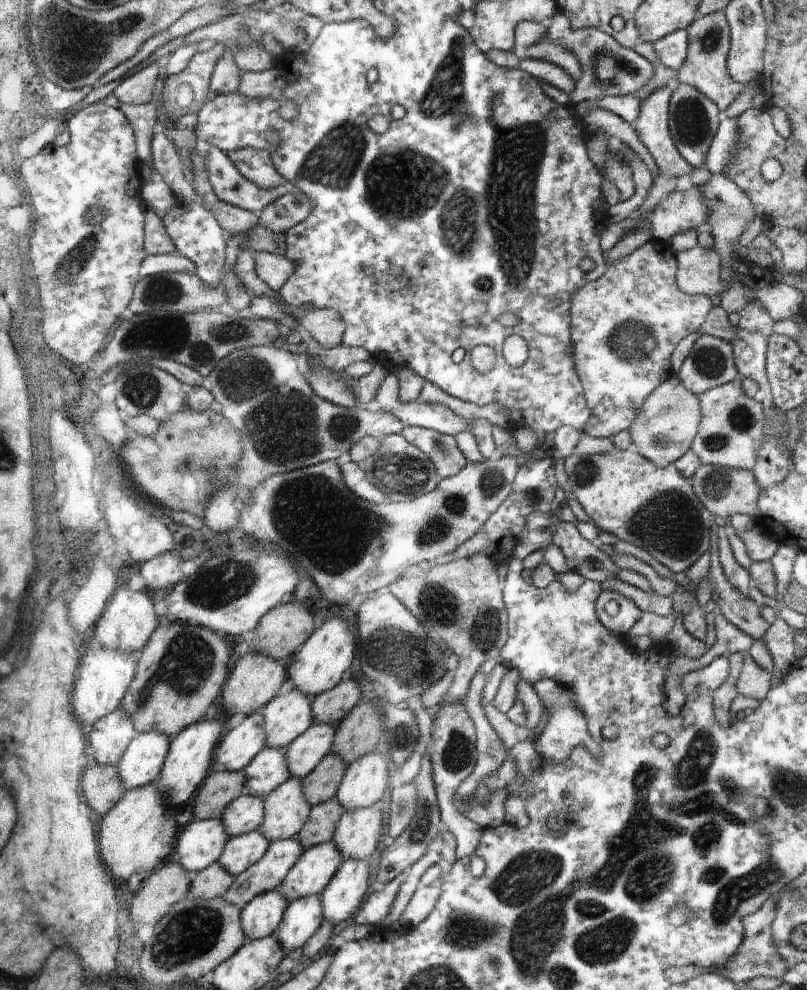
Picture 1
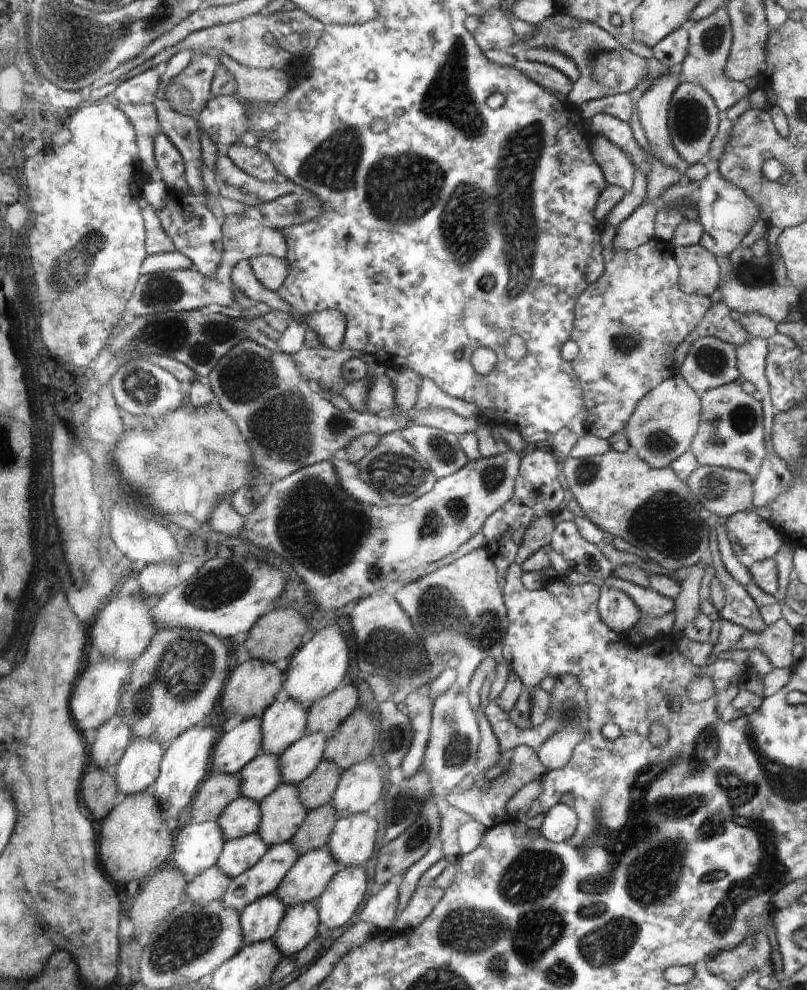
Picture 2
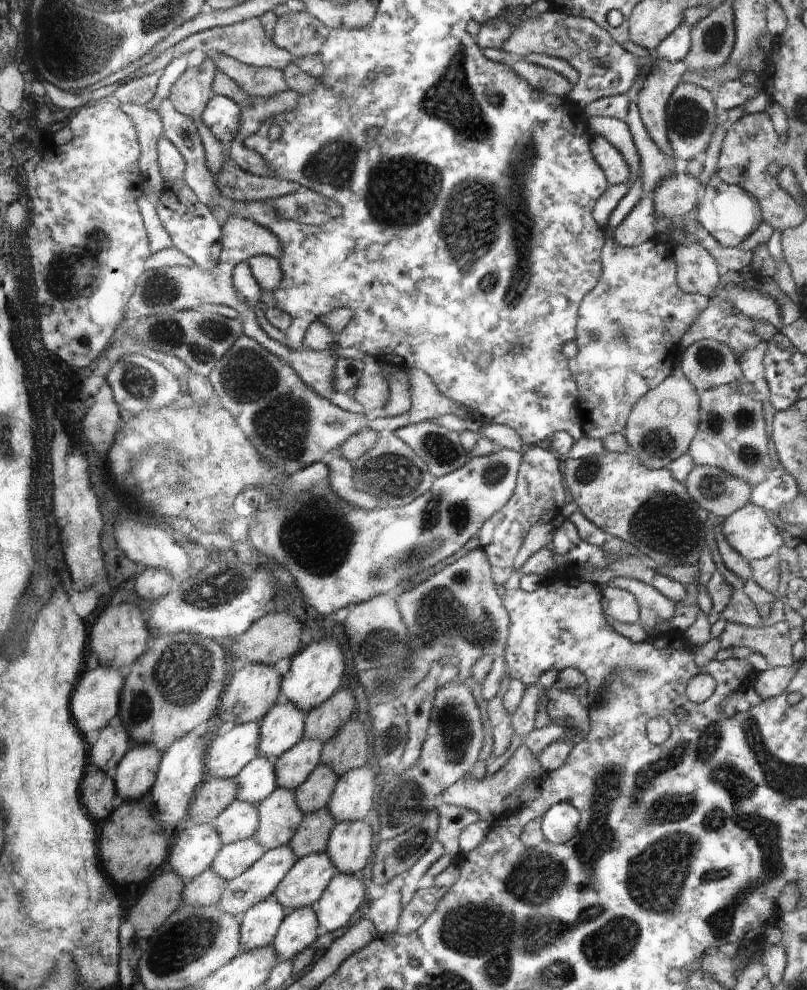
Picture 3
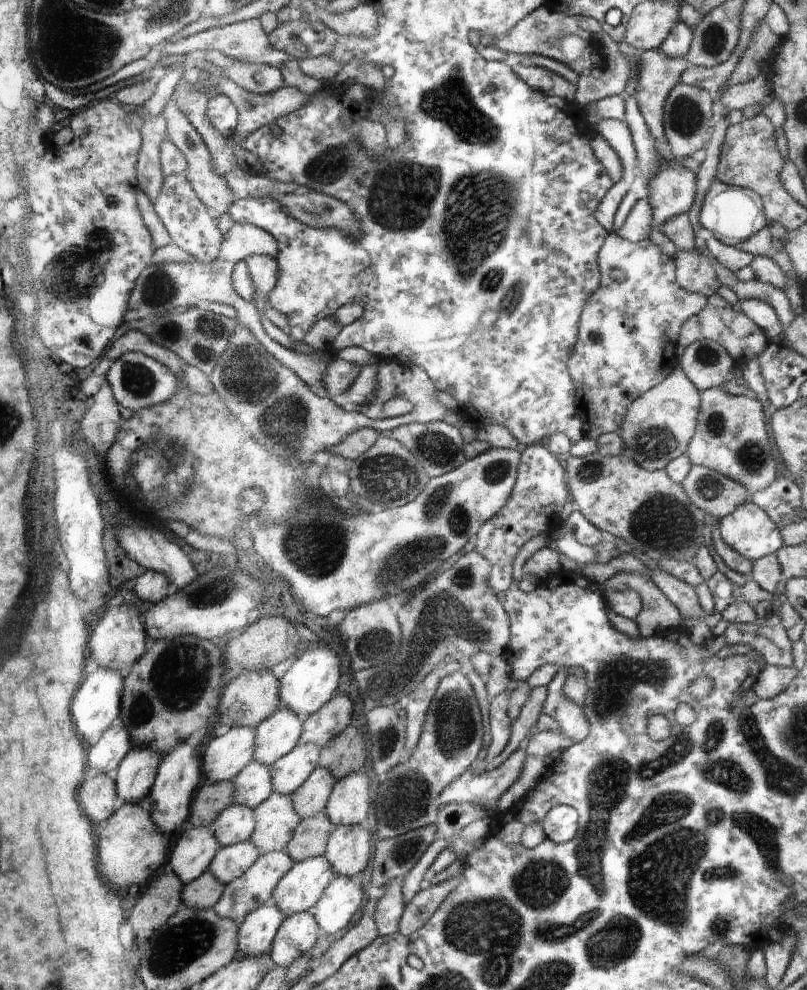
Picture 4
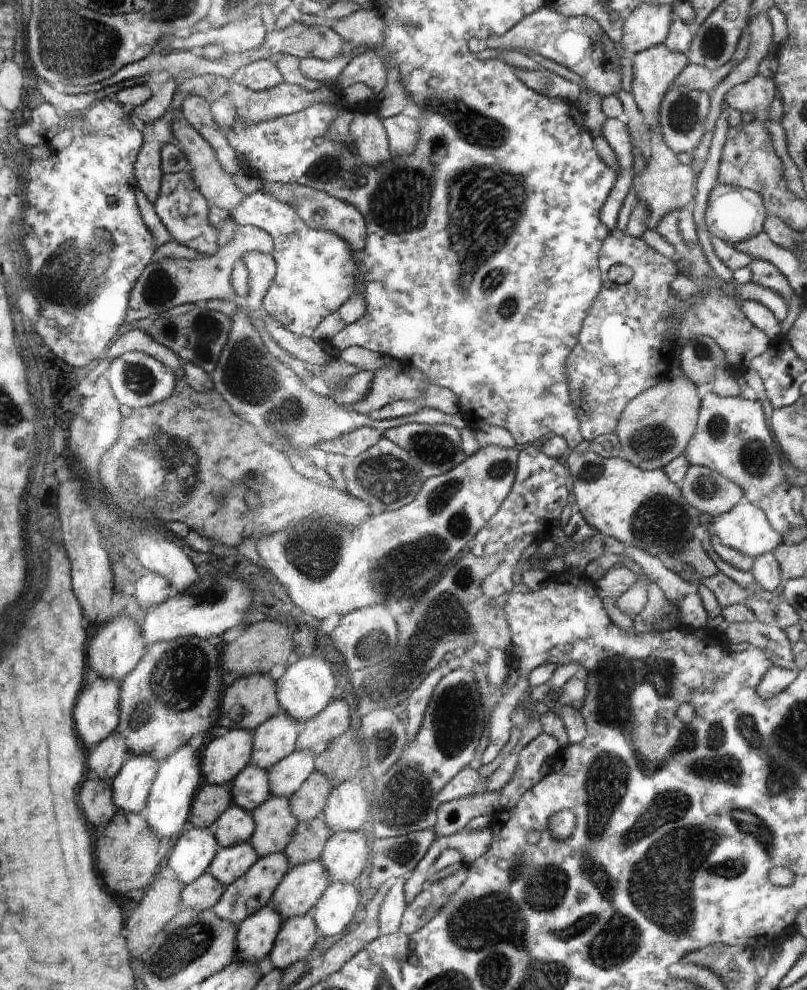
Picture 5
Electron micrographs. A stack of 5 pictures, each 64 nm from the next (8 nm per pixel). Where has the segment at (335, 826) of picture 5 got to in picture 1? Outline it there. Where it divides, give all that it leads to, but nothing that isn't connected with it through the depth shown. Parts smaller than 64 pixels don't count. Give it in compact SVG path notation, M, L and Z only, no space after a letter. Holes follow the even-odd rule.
M374 750L350 764L345 780L338 790L338 802L345 810L358 810L376 804L388 786L388 760Z

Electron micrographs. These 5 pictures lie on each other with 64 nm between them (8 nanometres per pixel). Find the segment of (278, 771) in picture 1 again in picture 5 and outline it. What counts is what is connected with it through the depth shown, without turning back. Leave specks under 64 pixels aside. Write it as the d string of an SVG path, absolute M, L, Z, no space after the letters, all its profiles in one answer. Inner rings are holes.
M249 764L234 783L234 805L252 812L264 804L270 796L269 771Z

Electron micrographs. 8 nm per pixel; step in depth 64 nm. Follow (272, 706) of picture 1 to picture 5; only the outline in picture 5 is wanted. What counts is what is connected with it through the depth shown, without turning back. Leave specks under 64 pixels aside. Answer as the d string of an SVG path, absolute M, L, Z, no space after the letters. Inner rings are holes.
M281 710L253 731L253 756L250 764L268 770L292 754L300 737L301 723Z

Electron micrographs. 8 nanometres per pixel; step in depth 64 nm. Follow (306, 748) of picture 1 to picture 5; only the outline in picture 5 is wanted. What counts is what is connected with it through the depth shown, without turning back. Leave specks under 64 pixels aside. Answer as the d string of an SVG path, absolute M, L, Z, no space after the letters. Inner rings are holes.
M296 748L292 754L268 769L272 796L293 797L316 768L314 752Z

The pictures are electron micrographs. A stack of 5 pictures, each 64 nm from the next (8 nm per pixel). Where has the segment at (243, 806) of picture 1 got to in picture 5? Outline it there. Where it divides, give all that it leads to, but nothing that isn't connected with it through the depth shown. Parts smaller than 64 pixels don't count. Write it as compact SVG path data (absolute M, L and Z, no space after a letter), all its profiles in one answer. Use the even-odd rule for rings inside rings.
M232 805L208 830L213 832L221 849L251 842L256 832L256 820L250 811Z

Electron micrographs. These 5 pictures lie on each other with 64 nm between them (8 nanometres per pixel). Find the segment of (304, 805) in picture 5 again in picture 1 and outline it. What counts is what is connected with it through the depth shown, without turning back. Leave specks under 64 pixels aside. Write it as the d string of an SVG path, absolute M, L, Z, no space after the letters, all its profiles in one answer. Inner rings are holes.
M328 753L317 768L302 779L302 792L305 794L306 802L313 807L330 800L343 781L344 772L344 760L336 753Z

